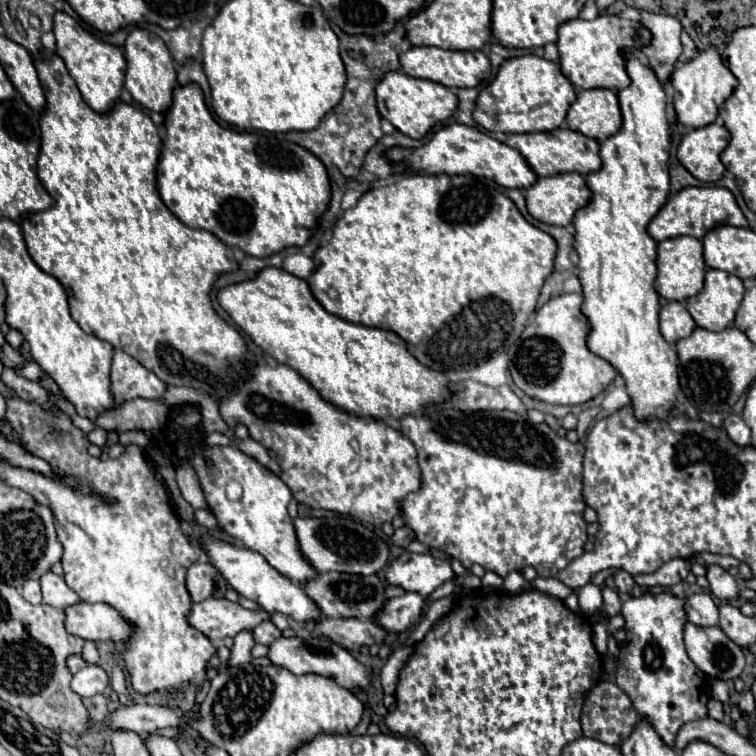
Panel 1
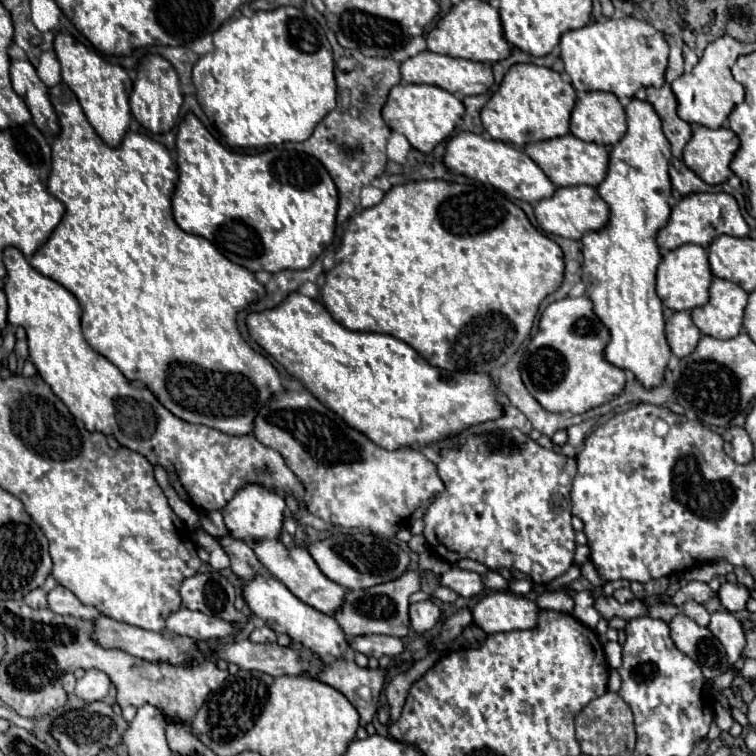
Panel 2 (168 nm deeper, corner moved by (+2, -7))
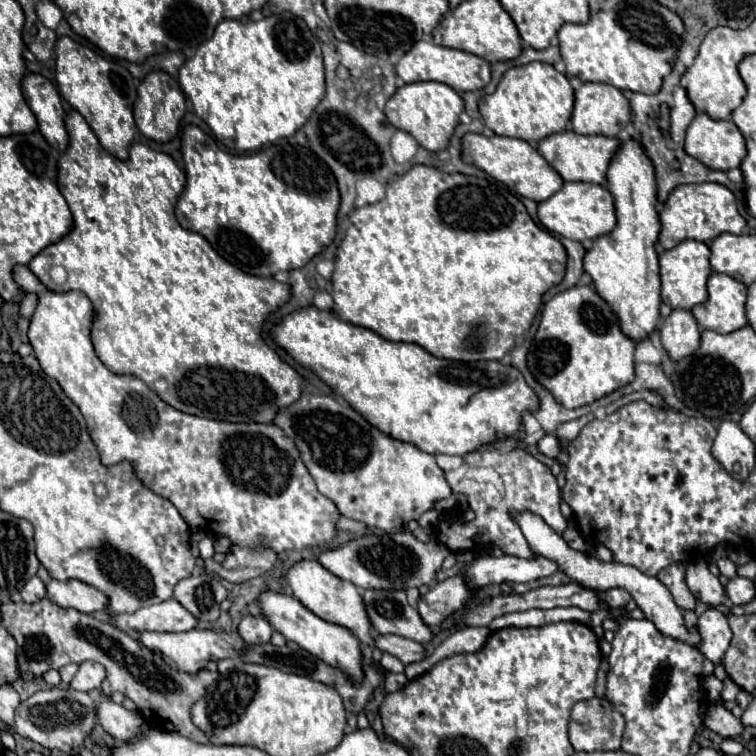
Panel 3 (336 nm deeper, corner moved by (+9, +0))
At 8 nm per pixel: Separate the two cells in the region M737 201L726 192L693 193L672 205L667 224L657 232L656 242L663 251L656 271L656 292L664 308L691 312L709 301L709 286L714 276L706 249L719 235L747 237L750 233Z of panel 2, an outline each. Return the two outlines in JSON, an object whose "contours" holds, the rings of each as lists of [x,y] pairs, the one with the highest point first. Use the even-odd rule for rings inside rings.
{"contours":[[[[723,191],[686,195],[673,203],[667,224],[657,232],[657,245],[661,251],[676,249],[676,247],[685,244],[699,245],[706,250],[711,244],[711,240],[719,237],[719,235],[747,237],[750,228],[743,219],[739,207],[733,195]]],[[[685,244],[663,251],[656,271],[656,292],[664,308],[673,312],[691,312],[709,301],[709,286],[714,276],[708,261],[708,251],[695,244]]]]}

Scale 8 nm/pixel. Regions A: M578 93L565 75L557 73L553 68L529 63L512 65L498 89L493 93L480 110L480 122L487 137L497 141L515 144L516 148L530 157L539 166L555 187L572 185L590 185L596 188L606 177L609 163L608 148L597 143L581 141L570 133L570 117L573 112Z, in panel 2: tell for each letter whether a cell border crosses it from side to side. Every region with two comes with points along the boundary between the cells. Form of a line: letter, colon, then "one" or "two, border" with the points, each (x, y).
A: two, border (569, 133), (567, 132), (561, 136), (545, 140), (529, 142), (521, 147)

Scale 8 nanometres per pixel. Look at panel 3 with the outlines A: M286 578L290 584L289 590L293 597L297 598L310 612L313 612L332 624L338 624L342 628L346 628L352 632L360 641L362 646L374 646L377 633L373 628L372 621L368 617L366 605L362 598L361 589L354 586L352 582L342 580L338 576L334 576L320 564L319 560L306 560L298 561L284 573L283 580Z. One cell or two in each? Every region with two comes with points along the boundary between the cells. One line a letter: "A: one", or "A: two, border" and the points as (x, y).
A: one

